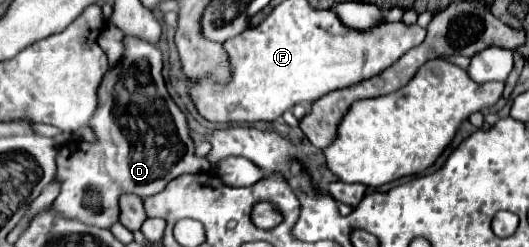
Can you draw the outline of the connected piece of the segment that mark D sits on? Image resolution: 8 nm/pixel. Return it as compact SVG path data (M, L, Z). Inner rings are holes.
M125 37L125 45L127 45L125 61L109 69L99 87L99 105L89 121L89 129L93 131L95 139L65 143L55 157L57 161L55 181L61 185L61 191L51 207L57 213L61 213L65 219L81 221L85 225L101 227L101 229L111 229L119 221L121 195L133 193L141 199L147 199L151 195L161 193L169 185L169 181L177 179L179 175L185 175L185 173L197 175L197 173L207 173L211 169L207 157L195 155L195 141L191 137L187 117L171 99L165 87L165 79L161 73L163 71L161 51L145 41L137 41L135 37Z

